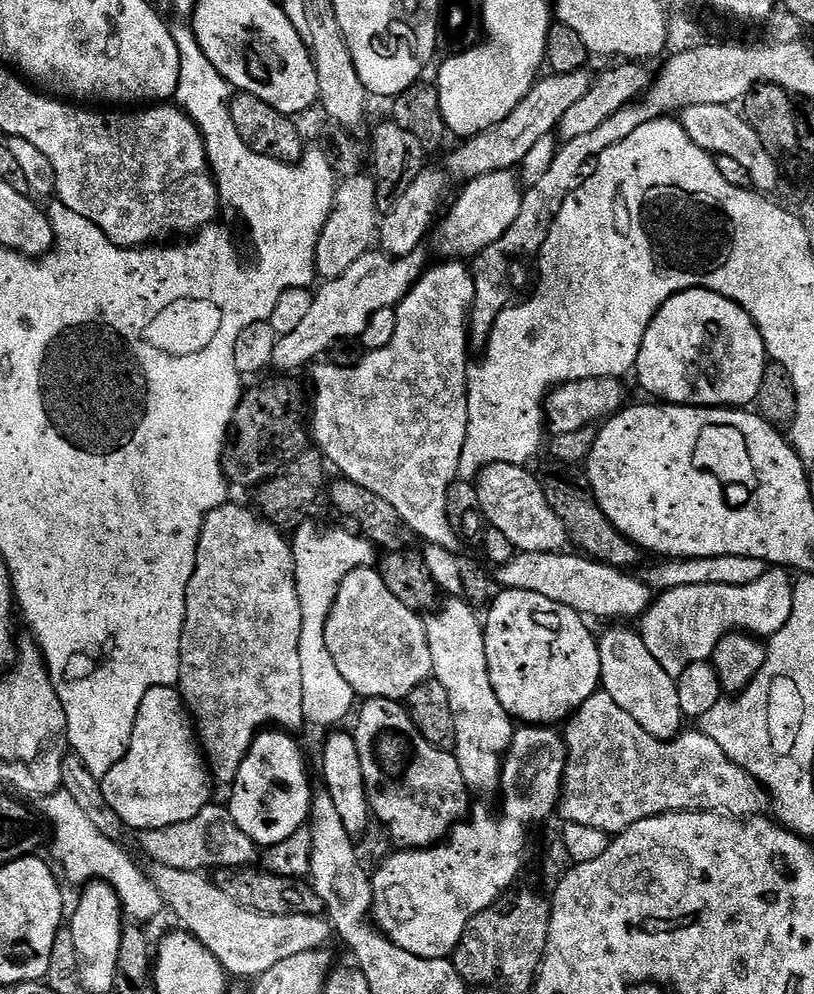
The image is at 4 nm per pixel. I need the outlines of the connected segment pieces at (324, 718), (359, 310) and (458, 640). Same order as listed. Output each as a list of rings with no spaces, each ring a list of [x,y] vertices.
[[[305,522],[295,532],[296,537],[293,535],[290,543],[298,586],[298,606],[302,606],[302,638],[298,638],[298,658],[302,665],[302,710],[309,725],[317,724],[328,730],[343,725],[340,723],[348,715],[348,719],[353,715],[358,697],[350,682],[338,674],[338,666],[334,666],[334,658],[330,658],[330,650],[326,650],[326,622],[342,578],[350,570],[369,567],[377,559],[378,552],[369,540],[344,528],[328,528],[323,532],[312,522]]]
[[[369,250],[354,262],[354,266],[350,266],[350,270],[346,270],[346,274],[321,283],[315,289],[310,311],[303,322],[291,334],[277,339],[271,367],[281,368],[284,374],[292,374],[303,364],[319,361],[338,341],[359,338],[362,330],[366,330],[366,322],[370,322],[378,310],[395,308],[426,271],[422,253],[417,250],[410,256],[393,258],[383,251]]]
[[[448,598],[443,601],[443,604],[439,610],[433,611],[431,615],[424,620],[424,629],[426,630],[426,638],[428,639],[428,645],[430,646],[430,658],[432,659],[432,676],[438,682],[442,682],[442,687],[446,690],[446,695],[450,697],[450,710],[454,714],[454,730],[456,731],[456,747],[454,749],[454,755],[462,772],[462,778],[466,782],[469,793],[476,794],[476,792],[481,792],[482,795],[488,796],[492,791],[495,793],[500,787],[500,769],[504,766],[504,756],[508,753],[508,747],[512,745],[514,721],[512,717],[506,714],[506,710],[502,710],[502,702],[498,702],[498,694],[494,694],[494,686],[490,686],[490,674],[488,673],[488,667],[486,666],[484,626],[481,617],[476,617],[479,616],[477,609],[473,608],[471,603],[464,598]]]

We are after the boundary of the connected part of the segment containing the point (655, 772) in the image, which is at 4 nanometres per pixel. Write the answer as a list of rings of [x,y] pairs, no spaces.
[[[602,690],[586,698],[586,702],[568,717],[562,735],[568,757],[558,805],[561,821],[619,834],[634,826],[634,822],[667,812],[718,812],[733,818],[756,818],[769,811],[768,793],[749,772],[742,770],[742,766],[726,758],[726,750],[722,750],[714,738],[706,738],[706,734],[699,730],[681,731],[672,740],[654,738],[654,734],[646,734],[646,730],[618,706],[618,702]]]

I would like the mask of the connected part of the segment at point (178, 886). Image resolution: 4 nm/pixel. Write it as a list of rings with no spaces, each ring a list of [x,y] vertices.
[[[152,864],[150,875],[158,894],[164,899],[164,907],[180,919],[179,927],[188,932],[223,966],[229,977],[252,976],[258,978],[270,966],[278,966],[294,954],[306,954],[328,946],[334,940],[334,929],[323,915],[290,914],[271,916],[258,914],[246,906],[238,906],[230,894],[207,880],[204,872],[172,870],[170,866]]]

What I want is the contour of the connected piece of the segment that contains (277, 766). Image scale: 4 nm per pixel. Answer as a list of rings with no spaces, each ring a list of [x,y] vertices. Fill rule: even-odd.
[[[265,730],[254,738],[242,766],[238,770],[236,780],[230,785],[232,801],[226,807],[232,813],[234,822],[242,834],[246,834],[257,846],[271,846],[278,842],[286,842],[290,834],[305,827],[309,823],[312,810],[314,788],[308,785],[308,768],[304,765],[304,756],[300,753],[300,744],[295,735],[284,730]]]

